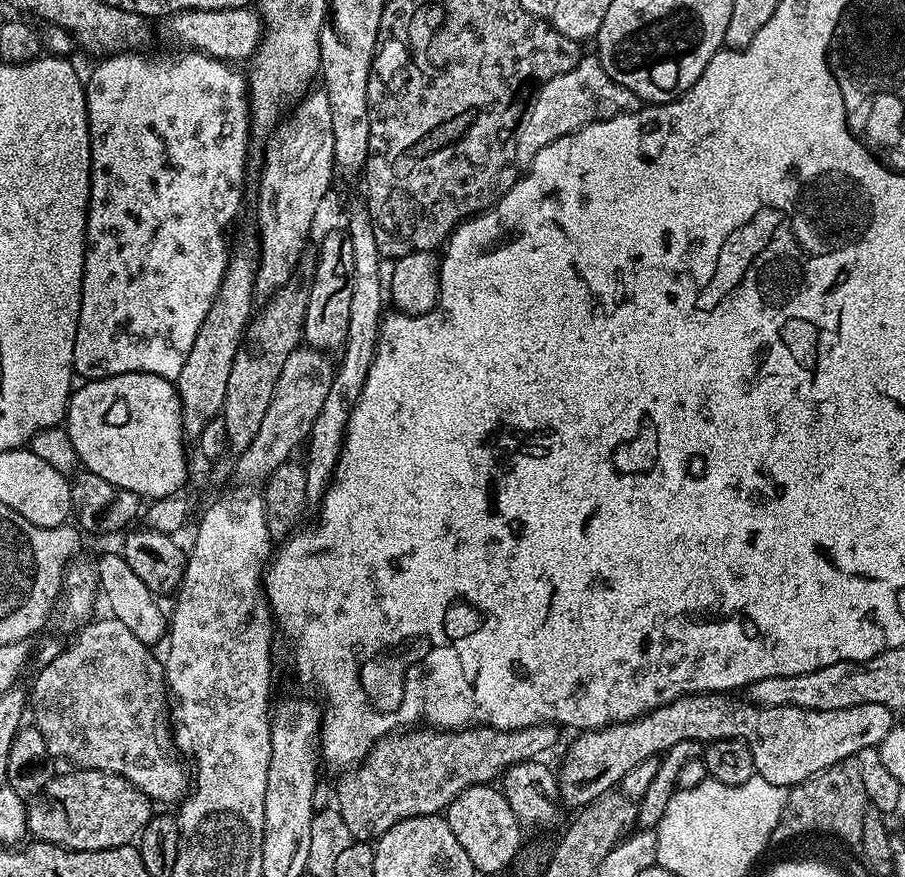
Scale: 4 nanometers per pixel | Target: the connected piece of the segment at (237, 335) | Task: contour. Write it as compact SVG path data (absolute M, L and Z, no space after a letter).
M242 237L240 245L231 249L222 286L218 286L218 294L206 314L206 322L202 322L202 327L198 329L198 338L194 338L194 346L190 346L190 354L182 365L182 374L178 374L174 381L176 392L180 395L185 437L200 437L202 430L206 430L206 422L223 413L231 364L241 340L244 339L245 329L254 316L252 296L257 295L256 271L259 265L260 250L257 237Z

